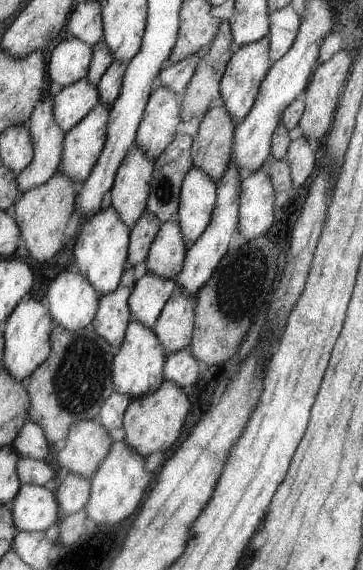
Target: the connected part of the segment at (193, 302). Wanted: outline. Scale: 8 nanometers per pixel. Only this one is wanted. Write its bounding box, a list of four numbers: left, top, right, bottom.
[153,288,197,353]

